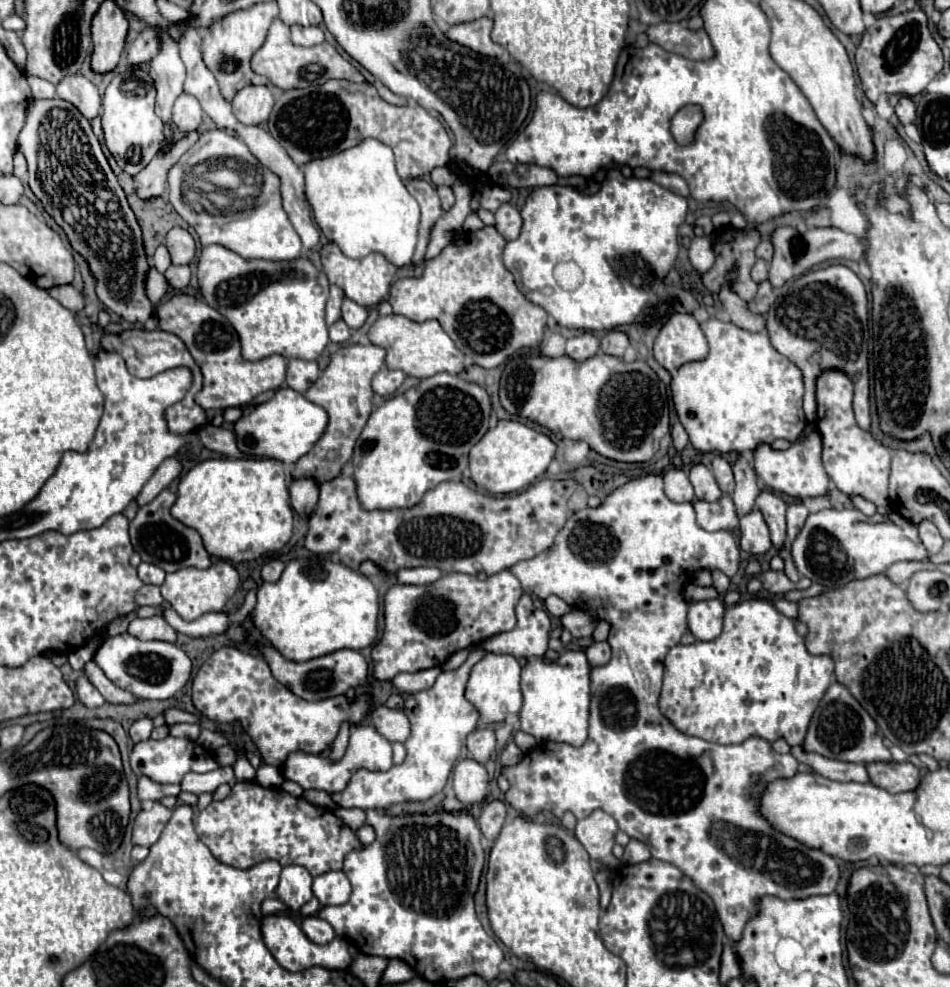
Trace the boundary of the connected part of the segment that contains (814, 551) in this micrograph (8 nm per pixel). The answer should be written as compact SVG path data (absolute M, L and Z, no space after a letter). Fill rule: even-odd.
M823 509L811 513L791 545L791 555L797 571L813 583L829 589L839 589L853 579L865 579L883 573L897 561L925 561L927 549L919 541L917 525L903 519L899 513L889 511L885 521L871 523L857 509Z

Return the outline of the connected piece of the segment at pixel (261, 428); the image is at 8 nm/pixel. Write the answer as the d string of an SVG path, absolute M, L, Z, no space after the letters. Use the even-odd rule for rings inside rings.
M281 387L275 391L275 395L257 405L251 413L243 415L235 427L235 441L237 447L243 455L247 457L269 457L269 459L279 459L285 465L295 465L297 459L315 445L315 441L323 435L327 427L327 413L323 407L307 401L301 393Z

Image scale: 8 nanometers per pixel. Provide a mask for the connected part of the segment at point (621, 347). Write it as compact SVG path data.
M611 329L601 337L601 351L607 355L623 357L627 345L629 345L629 337L617 329Z

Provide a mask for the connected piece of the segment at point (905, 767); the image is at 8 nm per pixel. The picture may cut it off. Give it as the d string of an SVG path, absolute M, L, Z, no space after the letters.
M875 761L875 763L867 763L865 769L871 777L871 783L881 789L887 789L889 793L911 791L917 787L917 783L921 779L919 769L915 765L911 765L909 761L905 761L905 763Z

